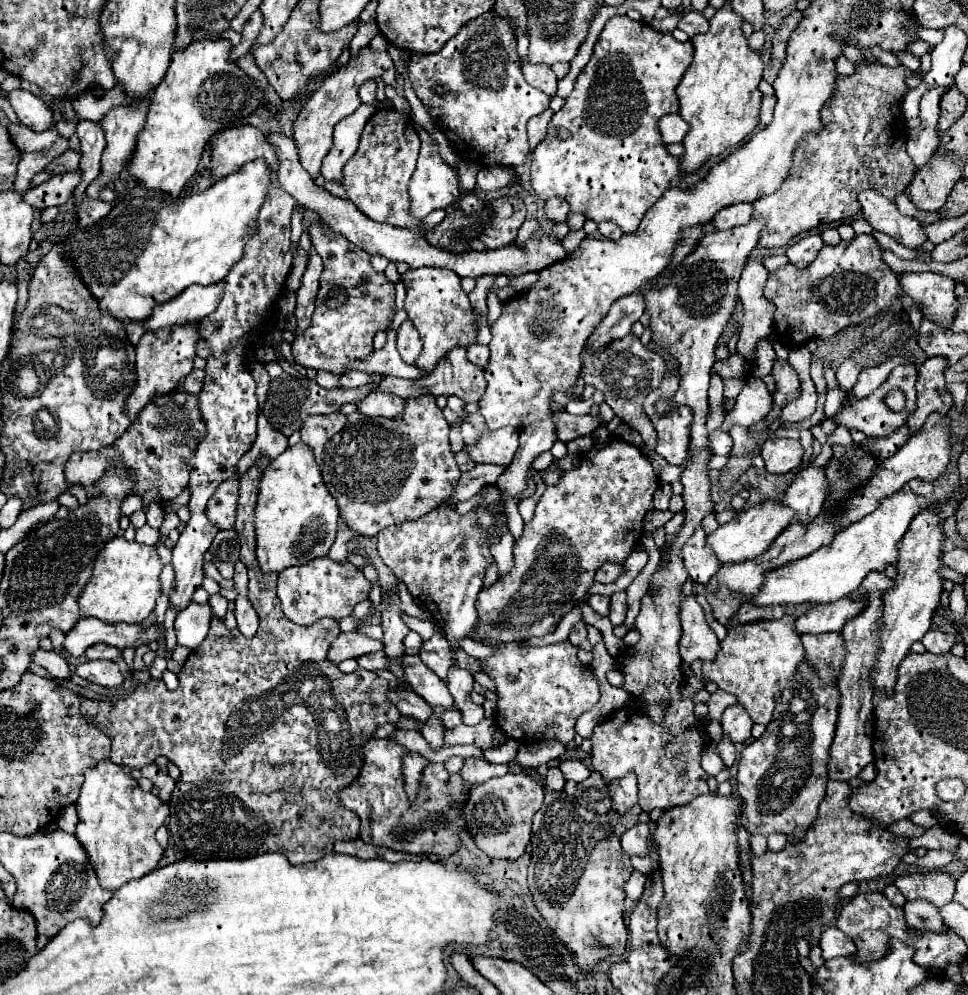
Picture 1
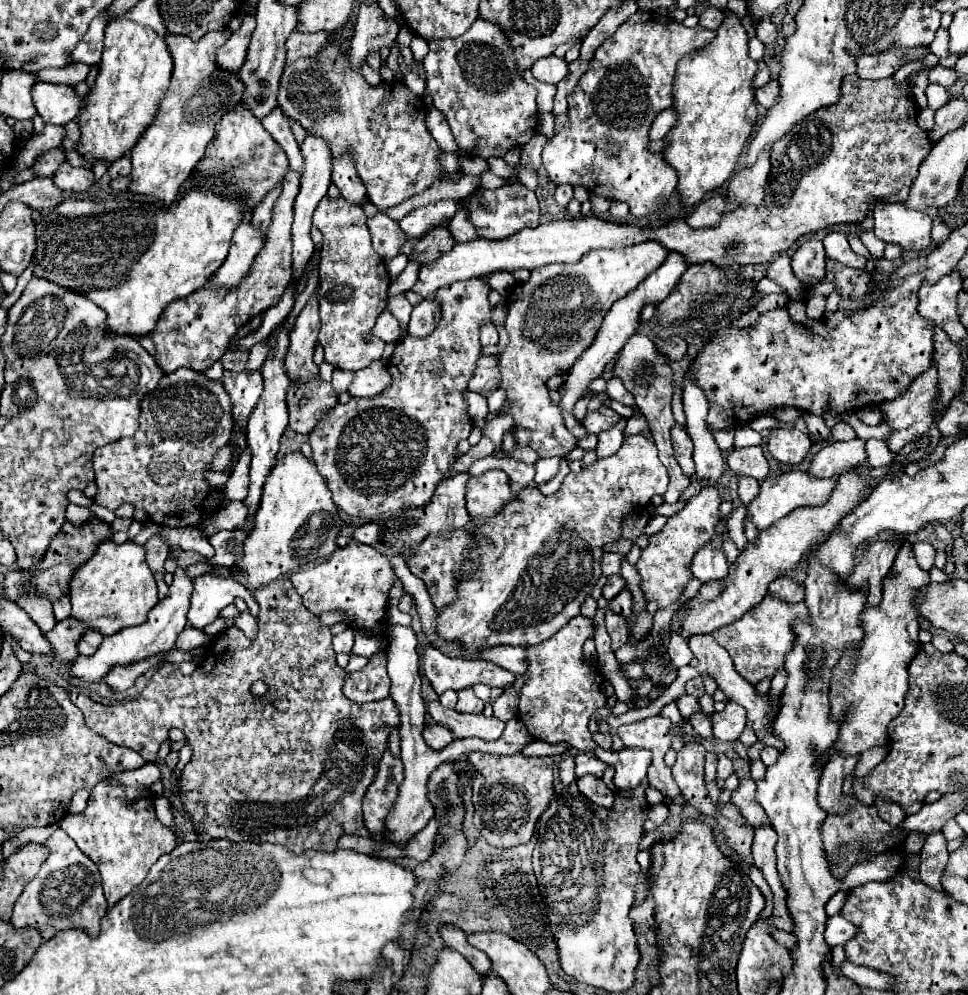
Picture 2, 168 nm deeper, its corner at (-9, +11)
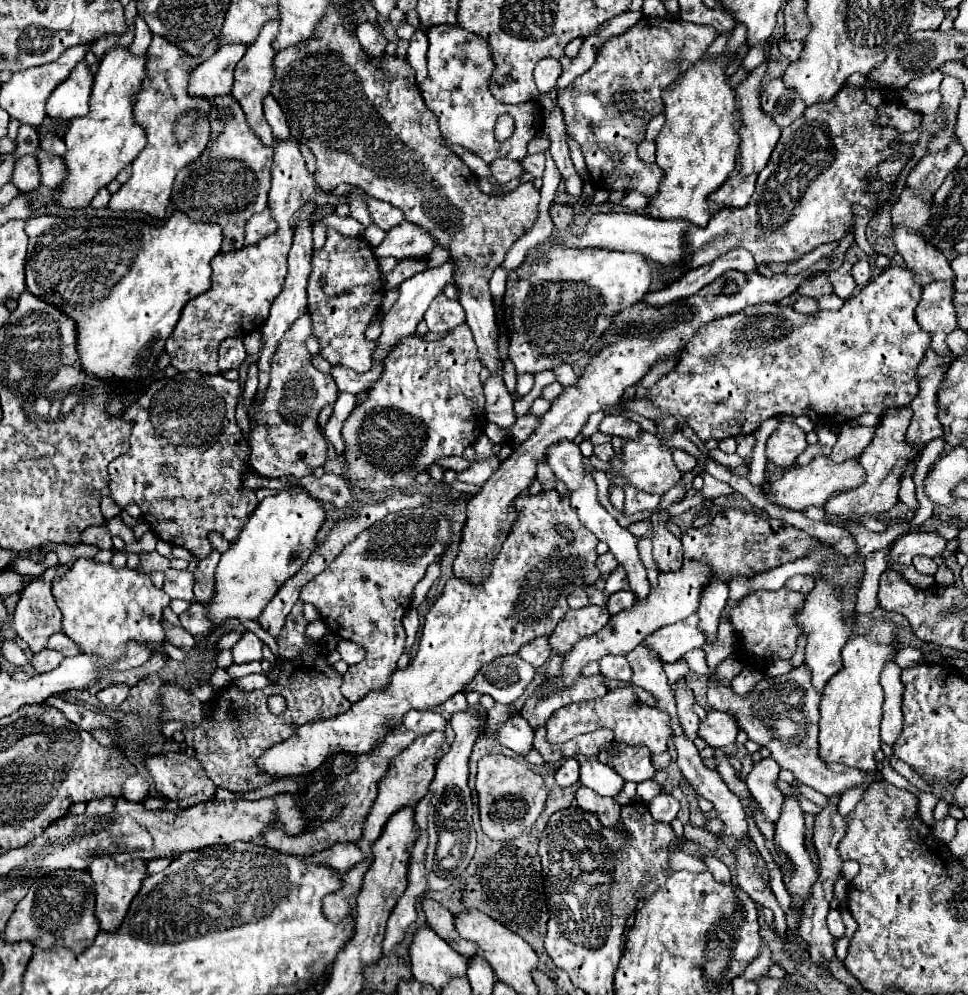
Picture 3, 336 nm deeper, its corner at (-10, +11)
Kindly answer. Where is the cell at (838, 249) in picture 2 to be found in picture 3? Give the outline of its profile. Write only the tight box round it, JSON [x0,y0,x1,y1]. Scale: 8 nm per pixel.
[828,260,856,298]

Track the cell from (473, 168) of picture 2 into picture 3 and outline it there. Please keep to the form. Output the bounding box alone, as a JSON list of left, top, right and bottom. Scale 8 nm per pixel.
[490,158,524,184]

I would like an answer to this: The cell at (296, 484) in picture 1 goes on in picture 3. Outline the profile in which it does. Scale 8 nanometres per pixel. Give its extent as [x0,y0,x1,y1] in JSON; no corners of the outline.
[208,486,326,624]

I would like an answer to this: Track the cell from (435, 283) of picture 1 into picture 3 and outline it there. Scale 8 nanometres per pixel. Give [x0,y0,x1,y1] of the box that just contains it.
[342,324,484,494]

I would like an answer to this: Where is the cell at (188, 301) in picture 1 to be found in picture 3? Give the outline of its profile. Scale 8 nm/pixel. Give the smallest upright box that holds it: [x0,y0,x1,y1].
[244,210,276,246]

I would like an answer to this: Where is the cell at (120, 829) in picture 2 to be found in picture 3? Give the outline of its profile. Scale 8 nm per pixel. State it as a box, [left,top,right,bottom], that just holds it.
[90,856,148,930]

